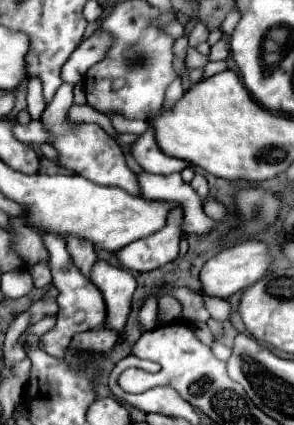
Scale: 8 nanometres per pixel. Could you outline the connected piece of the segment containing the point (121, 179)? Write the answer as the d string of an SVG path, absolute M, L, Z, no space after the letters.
M63 83L59 91L55 93L53 101L43 111L41 123L43 127L53 135L53 149L57 151L55 163L63 169L69 169L81 177L87 177L89 181L97 185L109 185L119 187L135 197L143 197L137 175L127 167L123 149L97 125L97 123L83 123L83 121L69 121L69 109L73 107L73 85Z

